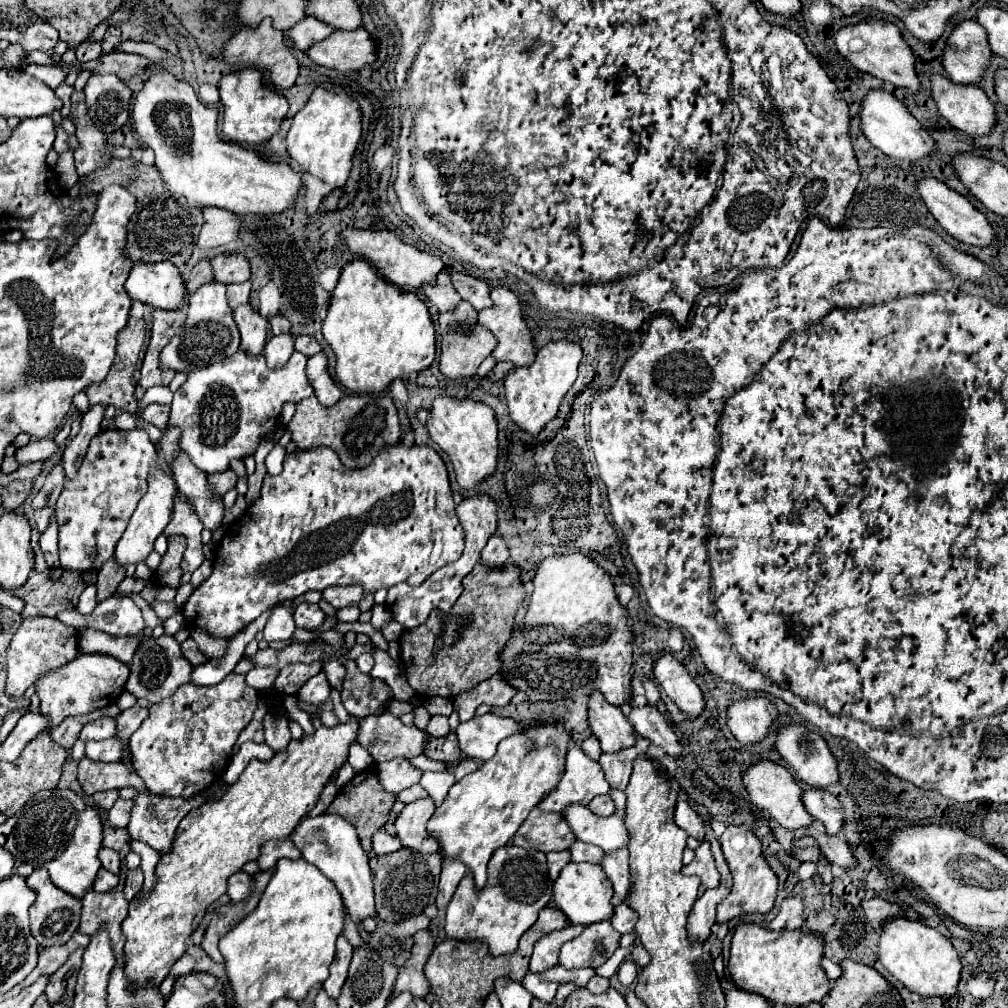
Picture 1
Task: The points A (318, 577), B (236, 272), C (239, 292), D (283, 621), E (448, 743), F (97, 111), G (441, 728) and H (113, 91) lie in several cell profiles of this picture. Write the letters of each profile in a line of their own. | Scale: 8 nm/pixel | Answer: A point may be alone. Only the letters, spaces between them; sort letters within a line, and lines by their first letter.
A
B
C
D
E
F H
G

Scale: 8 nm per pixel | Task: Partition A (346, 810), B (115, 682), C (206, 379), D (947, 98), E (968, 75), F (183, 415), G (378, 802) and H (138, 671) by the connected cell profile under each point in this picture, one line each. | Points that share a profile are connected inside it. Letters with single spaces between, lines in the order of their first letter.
A G
B
C F
D
E
H

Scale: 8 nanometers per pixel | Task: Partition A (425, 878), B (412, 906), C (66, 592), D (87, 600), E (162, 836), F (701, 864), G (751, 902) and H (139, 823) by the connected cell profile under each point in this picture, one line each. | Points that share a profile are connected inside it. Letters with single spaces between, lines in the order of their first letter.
A B
C
D
E H
F
G

